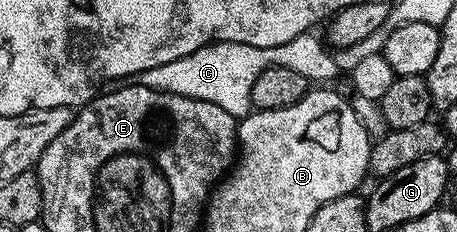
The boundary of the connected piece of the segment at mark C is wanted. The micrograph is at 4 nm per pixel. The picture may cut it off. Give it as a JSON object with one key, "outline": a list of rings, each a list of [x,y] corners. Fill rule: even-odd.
{"outline":[[[310,31],[303,35],[295,35],[291,43],[283,43],[279,47],[251,47],[243,43],[230,41],[214,41],[199,51],[191,51],[191,55],[183,55],[183,59],[175,59],[175,63],[163,63],[163,67],[151,67],[139,74],[139,83],[143,87],[158,89],[164,93],[183,95],[191,99],[199,99],[207,103],[215,103],[215,107],[223,107],[234,119],[248,117],[251,112],[249,99],[251,87],[255,79],[267,67],[282,65],[291,67],[291,71],[299,71],[310,79],[322,77],[322,82],[329,83],[339,73],[333,53],[326,42]]]}

